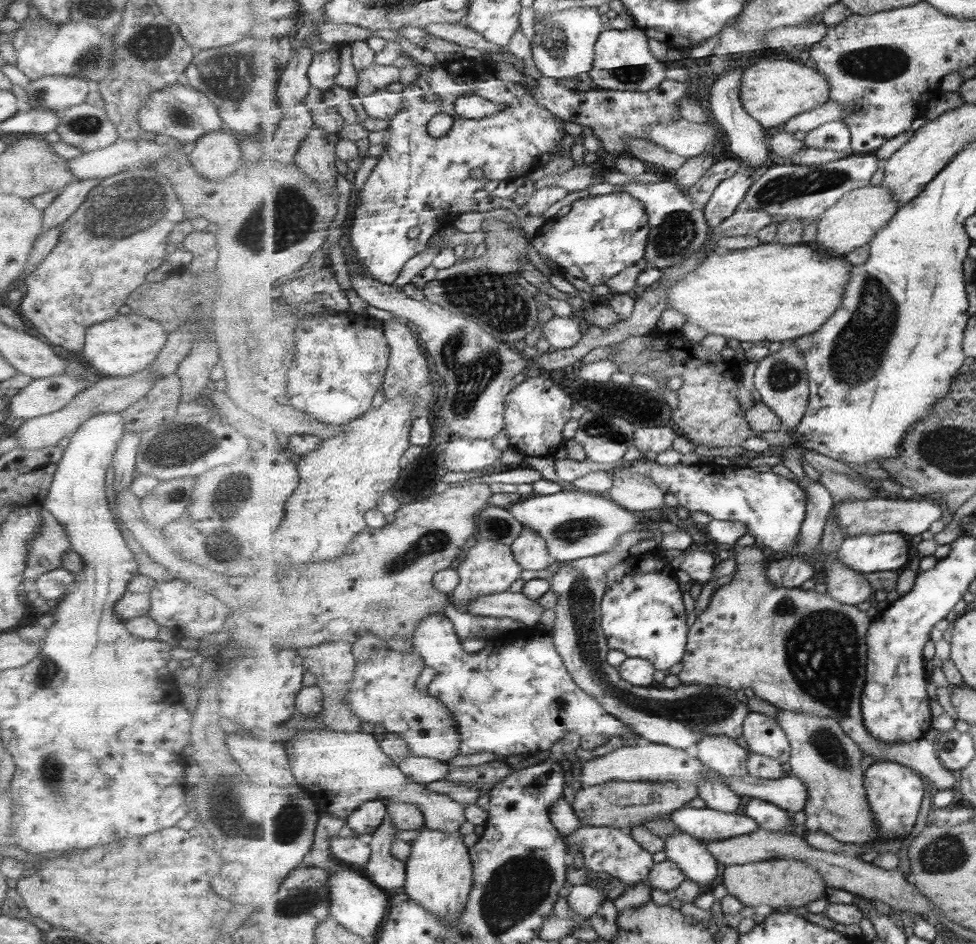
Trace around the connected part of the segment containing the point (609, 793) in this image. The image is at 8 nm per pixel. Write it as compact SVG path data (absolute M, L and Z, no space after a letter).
M612 780L595 786L582 786L572 807L584 825L629 830L651 818L673 814L699 797L698 785L692 782L637 782Z

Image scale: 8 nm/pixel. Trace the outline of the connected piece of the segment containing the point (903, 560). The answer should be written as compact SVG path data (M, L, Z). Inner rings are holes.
M883 532L845 536L837 554L849 568L867 575L905 568L913 558L914 549L902 533Z

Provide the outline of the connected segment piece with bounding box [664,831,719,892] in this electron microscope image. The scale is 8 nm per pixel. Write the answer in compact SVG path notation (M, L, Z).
M683 831L664 839L667 858L679 864L687 879L696 880L703 891L711 892L717 885L719 861L708 846L702 840Z

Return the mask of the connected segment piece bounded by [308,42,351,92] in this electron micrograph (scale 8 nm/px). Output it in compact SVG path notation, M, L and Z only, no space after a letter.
M349 43L333 44L326 52L317 53L309 68L308 76L311 85L320 92L327 92L335 86L335 76L339 74L339 56L345 46Z

